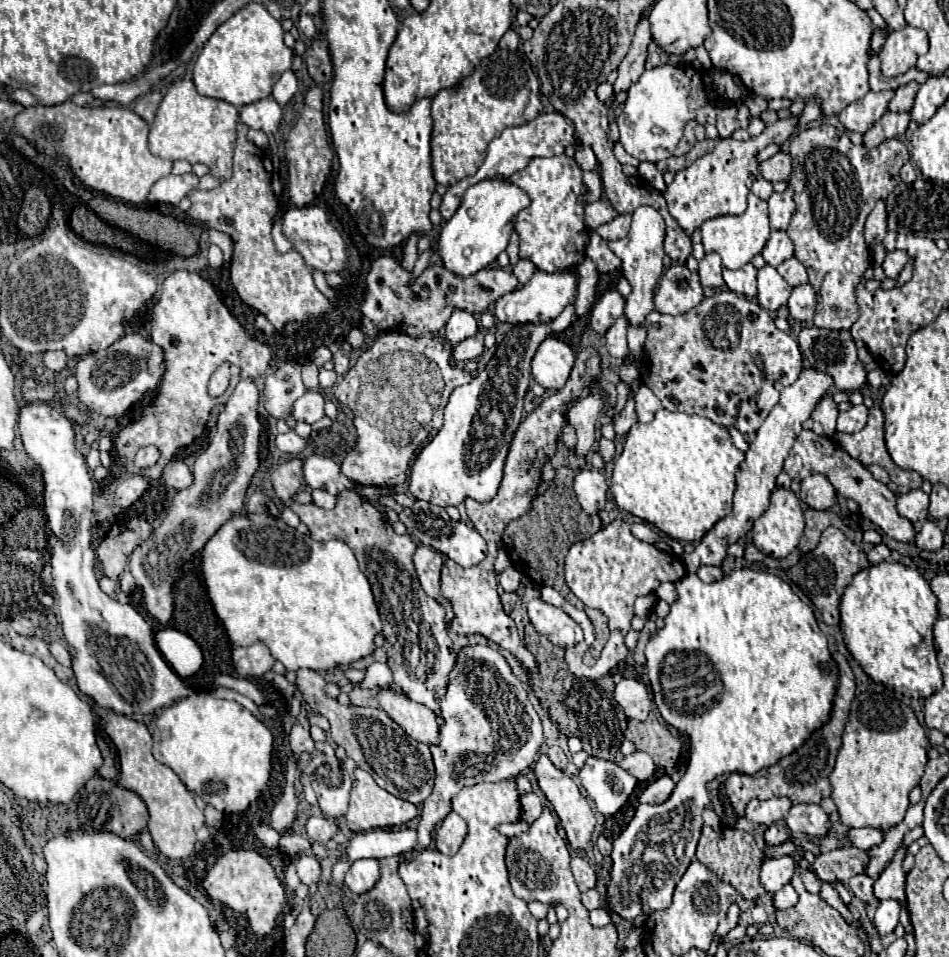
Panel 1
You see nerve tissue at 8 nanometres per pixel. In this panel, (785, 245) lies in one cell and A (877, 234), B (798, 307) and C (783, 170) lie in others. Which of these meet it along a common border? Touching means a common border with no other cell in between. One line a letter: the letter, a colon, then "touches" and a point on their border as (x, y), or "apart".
A: apart
B: apart
C: apart

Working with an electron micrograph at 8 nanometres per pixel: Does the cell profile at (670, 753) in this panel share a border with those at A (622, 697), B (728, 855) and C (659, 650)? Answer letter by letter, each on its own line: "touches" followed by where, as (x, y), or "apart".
A: touches (641, 720)
B: apart
C: touches (664, 721)

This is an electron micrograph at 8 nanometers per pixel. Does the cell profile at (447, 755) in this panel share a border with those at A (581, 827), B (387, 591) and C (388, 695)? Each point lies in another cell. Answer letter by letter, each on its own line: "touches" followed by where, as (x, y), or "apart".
A: touches (537, 758)
B: touches (446, 685)
C: touches (438, 736)

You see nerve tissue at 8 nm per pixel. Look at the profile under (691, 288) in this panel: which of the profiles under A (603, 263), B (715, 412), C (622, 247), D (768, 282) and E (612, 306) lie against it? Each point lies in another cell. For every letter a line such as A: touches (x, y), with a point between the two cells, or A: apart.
A: apart
B: touches (680, 313)
C: touches (655, 288)
D: apart
E: apart

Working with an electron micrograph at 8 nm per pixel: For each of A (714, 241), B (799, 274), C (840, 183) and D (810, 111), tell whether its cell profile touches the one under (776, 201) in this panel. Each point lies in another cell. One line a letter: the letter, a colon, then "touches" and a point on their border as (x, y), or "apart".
A: touches (768, 214)
B: apart
C: touches (795, 206)
D: apart

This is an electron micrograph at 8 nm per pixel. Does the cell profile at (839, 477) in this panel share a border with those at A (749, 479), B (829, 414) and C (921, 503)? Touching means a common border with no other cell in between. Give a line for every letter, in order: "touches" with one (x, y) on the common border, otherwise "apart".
A: touches (791, 449)
B: touches (821, 435)
C: touches (900, 513)

